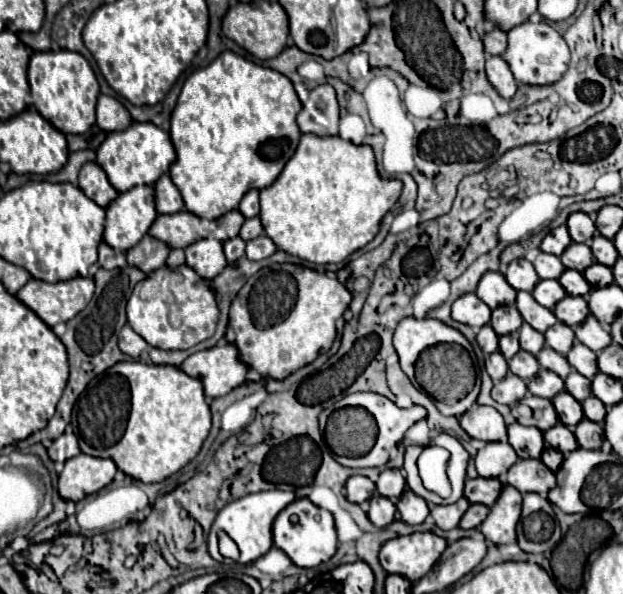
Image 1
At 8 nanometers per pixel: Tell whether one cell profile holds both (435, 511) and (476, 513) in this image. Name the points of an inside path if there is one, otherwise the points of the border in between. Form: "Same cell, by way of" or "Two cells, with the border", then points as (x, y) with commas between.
Two cells, with the border (459, 527), (460, 520), (462, 519), (462, 516), (464, 516), (464, 514), (466, 513), (466, 510), (468, 510), (468, 508), (470, 507), (470, 504)

